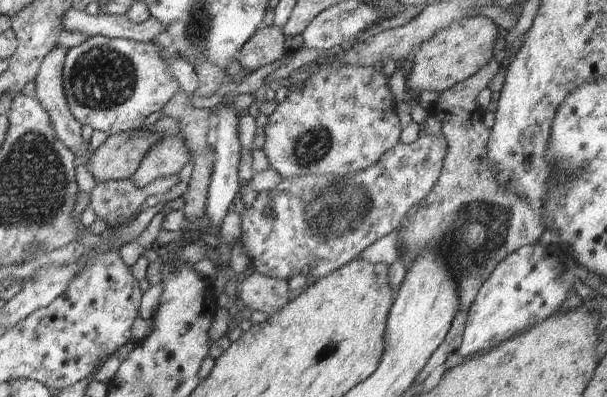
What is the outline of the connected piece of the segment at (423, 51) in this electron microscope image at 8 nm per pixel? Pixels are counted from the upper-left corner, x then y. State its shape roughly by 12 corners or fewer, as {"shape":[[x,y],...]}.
{"shape":[[463,17],[413,53],[406,88],[440,93],[497,52],[492,20]]}

